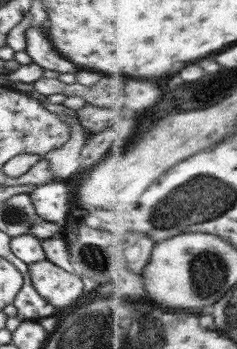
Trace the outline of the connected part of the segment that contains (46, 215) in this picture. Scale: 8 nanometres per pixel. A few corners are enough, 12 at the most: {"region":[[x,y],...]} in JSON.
{"region":[[67,184],[37,185],[29,195],[43,221],[62,225],[73,202]]}

